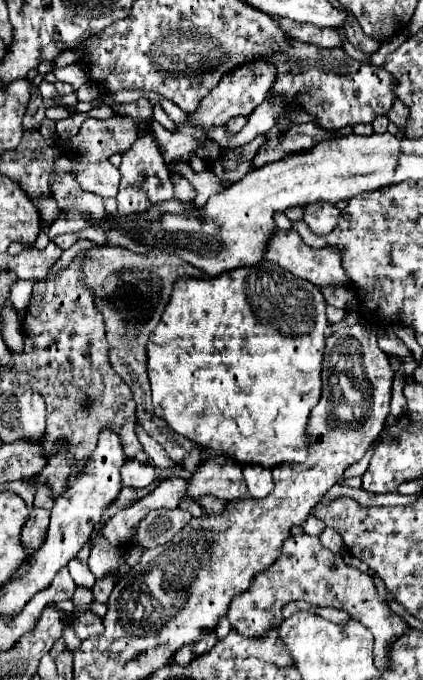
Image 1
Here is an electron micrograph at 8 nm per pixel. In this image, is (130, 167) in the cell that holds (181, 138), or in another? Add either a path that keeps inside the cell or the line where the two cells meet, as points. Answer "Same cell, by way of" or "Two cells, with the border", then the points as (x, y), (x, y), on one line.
Two cells, with the border (155, 121), (152, 124), (153, 132), (157, 137), (163, 158), (165, 158), (166, 167), (171, 171), (171, 174)

